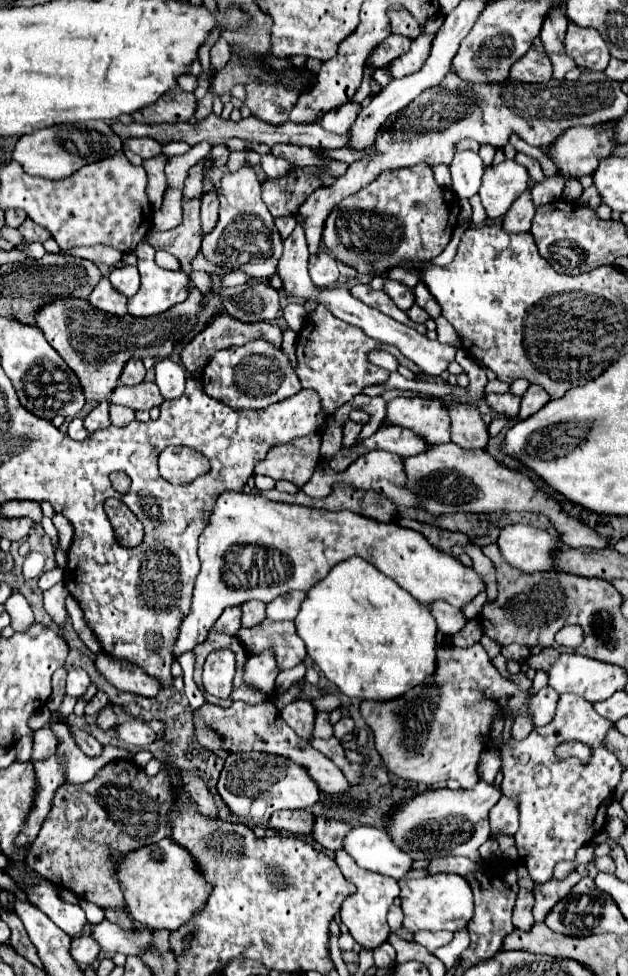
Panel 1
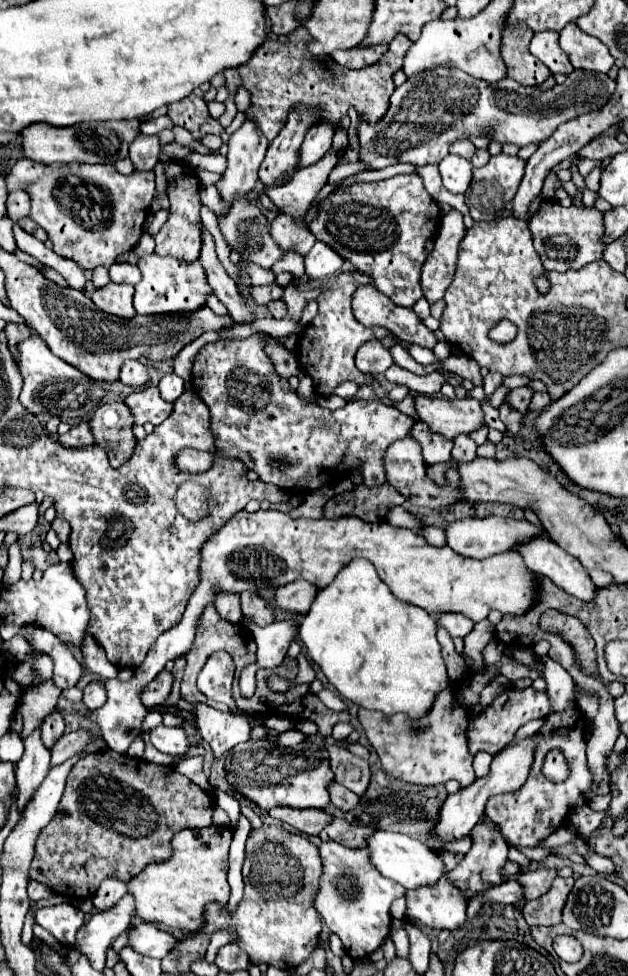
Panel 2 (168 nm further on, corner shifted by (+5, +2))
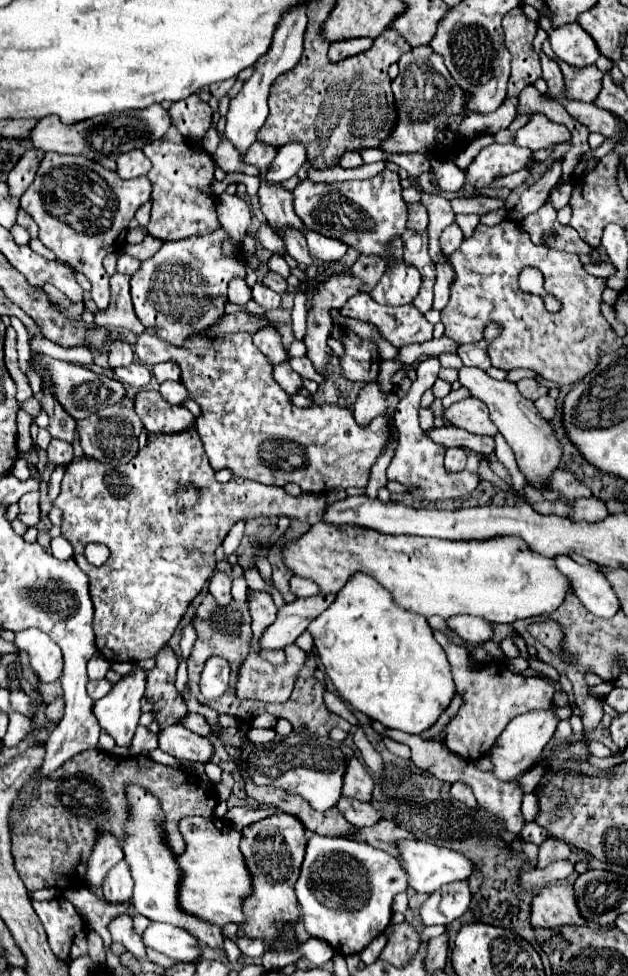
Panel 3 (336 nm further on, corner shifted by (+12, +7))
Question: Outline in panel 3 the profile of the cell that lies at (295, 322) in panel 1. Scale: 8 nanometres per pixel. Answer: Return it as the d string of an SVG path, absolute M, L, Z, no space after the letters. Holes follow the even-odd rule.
M257 282L252 288L252 298L265 310L277 309L281 302L280 294L260 282Z

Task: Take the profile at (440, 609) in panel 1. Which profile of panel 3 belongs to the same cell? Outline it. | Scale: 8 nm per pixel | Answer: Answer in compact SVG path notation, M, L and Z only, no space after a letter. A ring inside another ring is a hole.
M456 615L456 617L450 617L446 621L446 625L458 637L462 637L464 641L474 643L474 645L486 643L494 635L494 629L492 629L490 621L486 621L482 617L474 617L474 615Z

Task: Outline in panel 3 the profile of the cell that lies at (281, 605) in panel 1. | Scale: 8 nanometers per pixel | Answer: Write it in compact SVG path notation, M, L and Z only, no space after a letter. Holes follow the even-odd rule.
M292 577L290 589L292 589L292 593L296 597L312 597L312 595L318 595L320 593L320 587L316 587L314 581L304 579L304 577Z

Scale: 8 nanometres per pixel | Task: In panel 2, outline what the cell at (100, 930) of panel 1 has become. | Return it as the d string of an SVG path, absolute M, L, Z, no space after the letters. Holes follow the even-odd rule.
M141 922L127 930L127 946L135 948L135 952L139 952L143 956L161 960L167 956L167 952L173 948L175 942L177 942L177 938L171 936L169 932L161 930L157 924Z

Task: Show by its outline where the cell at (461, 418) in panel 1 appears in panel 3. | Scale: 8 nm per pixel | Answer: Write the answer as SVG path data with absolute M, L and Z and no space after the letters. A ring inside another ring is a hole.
M452 447L452 449L446 449L446 457L444 457L444 467L450 471L450 473L456 473L456 471L462 471L466 467L466 451L464 449L458 449L458 447Z

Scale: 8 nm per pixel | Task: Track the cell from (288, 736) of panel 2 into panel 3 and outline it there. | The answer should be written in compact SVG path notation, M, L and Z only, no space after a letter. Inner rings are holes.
M250 727L246 737L248 737L250 743L254 743L254 745L262 745L262 743L272 741L272 739L276 737L276 733L274 733L274 729L254 729L254 727Z

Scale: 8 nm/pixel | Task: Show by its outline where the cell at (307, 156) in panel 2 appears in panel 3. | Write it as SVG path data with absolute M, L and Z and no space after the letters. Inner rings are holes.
M296 141L288 143L282 149L278 149L278 155L272 161L272 167L268 167L268 175L264 175L264 179L268 179L268 183L282 183L294 177L296 171L304 165L304 161L306 161L304 145Z

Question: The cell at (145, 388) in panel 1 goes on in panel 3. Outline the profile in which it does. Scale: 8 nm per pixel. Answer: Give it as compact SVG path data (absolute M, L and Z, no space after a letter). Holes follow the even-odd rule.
M140 391L134 405L146 431L150 433L188 431L196 423L196 417L186 407L168 403L158 391Z

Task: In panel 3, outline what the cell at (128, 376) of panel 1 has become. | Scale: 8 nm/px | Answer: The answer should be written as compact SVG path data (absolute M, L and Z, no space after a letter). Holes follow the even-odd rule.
M132 363L132 365L126 365L126 367L118 367L118 369L114 369L114 375L120 383L136 387L136 389L146 387L152 379L150 369L144 367L142 363Z

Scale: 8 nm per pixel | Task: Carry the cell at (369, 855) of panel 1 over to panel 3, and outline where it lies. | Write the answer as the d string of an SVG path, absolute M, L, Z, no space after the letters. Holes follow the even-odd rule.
M400 841L398 843L398 861L404 867L404 871L408 873L410 887L418 893L432 893L446 883L464 881L476 873L474 863L466 855L462 855L454 849L426 843L426 841Z

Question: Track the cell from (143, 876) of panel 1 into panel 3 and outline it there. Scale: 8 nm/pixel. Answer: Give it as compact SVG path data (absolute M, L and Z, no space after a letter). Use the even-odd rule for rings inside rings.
M186 817L180 821L180 833L186 839L186 851L178 857L178 865L184 869L178 895L182 909L218 927L228 923L244 925L242 903L252 895L252 877L240 851L242 833L228 821L220 821L218 829L216 817Z

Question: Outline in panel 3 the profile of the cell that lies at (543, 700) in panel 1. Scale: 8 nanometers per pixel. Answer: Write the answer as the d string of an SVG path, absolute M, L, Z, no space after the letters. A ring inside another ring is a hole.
M434 631L434 637L448 655L448 661L450 661L452 673L454 673L454 681L456 681L456 691L462 697L458 715L446 727L444 745L452 753L456 753L468 761L478 761L490 751L490 747L494 745L498 735L504 731L504 727L514 717L528 713L532 709L550 707L552 695L556 691L556 687L550 681L546 681L542 677L526 677L526 675L514 673L506 667L506 663L498 663L498 661L486 663L484 667L476 669L476 667L472 667L472 663L468 659L468 649L464 645L452 643L450 635L446 635L442 631Z

